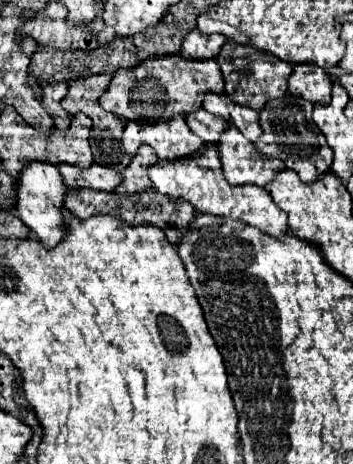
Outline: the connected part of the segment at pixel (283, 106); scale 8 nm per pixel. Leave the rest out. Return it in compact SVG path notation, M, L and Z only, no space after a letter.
M287 94L281 100L271 100L265 110L261 110L261 128L263 134L257 140L255 148L267 158L281 158L289 170L295 170L305 184L317 182L323 174L329 172L333 150L325 144L325 136L319 132L317 124L311 118L313 104L303 98Z

